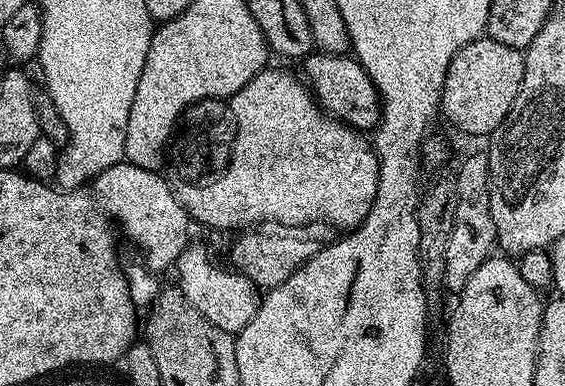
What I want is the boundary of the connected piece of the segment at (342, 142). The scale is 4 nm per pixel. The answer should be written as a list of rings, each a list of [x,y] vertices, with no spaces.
[[[275,65],[260,71],[238,93],[234,93],[229,99],[206,99],[199,103],[191,103],[184,110],[178,120],[178,126],[174,131],[174,138],[166,151],[166,178],[172,186],[172,192],[176,200],[184,207],[189,220],[201,223],[204,227],[213,227],[216,231],[236,231],[252,229],[257,225],[272,225],[268,223],[281,223],[284,229],[304,229],[307,223],[329,223],[332,227],[344,227],[340,229],[355,229],[370,213],[370,205],[374,205],[374,197],[378,193],[378,179],[380,177],[380,162],[376,160],[376,153],[371,142],[368,143],[363,134],[347,127],[339,119],[333,119],[323,110],[317,102],[315,95],[310,90],[307,82],[295,79],[288,71],[283,71]]]

